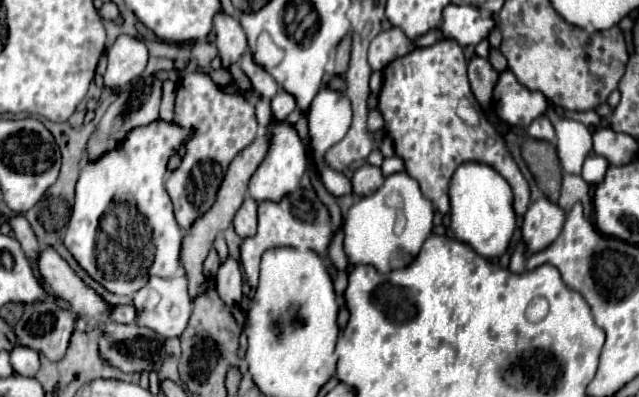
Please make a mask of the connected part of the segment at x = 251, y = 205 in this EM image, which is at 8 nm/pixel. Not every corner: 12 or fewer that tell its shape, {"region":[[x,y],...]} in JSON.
{"region":[[246,197],[234,217],[242,239],[256,235],[258,203]]}

